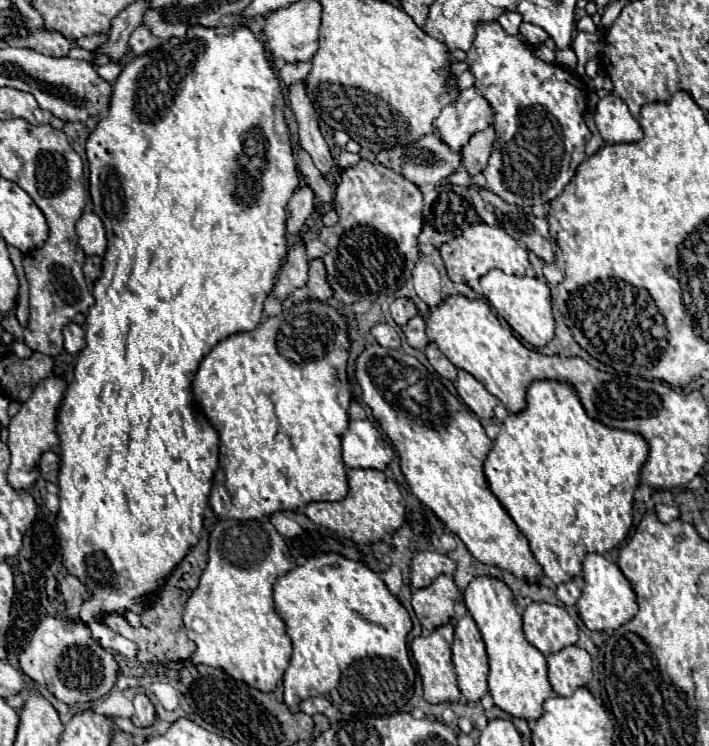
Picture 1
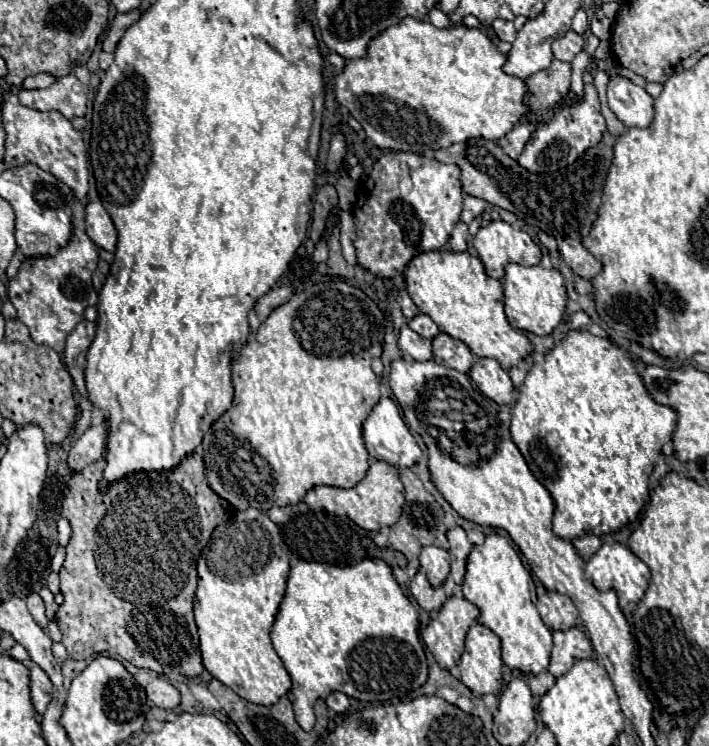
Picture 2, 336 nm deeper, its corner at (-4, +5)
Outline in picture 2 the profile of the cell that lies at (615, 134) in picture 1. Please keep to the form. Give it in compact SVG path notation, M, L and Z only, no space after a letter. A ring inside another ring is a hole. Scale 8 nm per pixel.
M616 76L608 84L608 104L628 128L646 128L654 118L654 98L632 80Z

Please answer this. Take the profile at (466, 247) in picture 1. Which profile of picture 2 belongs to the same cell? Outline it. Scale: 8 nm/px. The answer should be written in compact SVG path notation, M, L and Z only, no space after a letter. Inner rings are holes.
M502 220L482 226L474 236L474 248L484 262L486 274L498 280L504 278L506 264L534 266L542 256L540 246L524 230L514 230Z

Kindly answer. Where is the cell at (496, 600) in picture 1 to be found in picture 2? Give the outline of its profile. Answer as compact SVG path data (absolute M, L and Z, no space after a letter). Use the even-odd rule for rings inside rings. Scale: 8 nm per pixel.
M490 534L490 536L486 536L484 544L472 548L472 552L468 554L468 560L466 560L466 576L462 580L462 590L464 590L464 598L480 608L478 622L488 626L502 640L502 658L504 658L506 666L520 670L524 674L530 674L530 672L540 674L542 670L548 668L550 650L552 650L552 630L542 622L542 618L538 614L536 586L534 586L530 572L524 568L514 546L510 546L502 534Z

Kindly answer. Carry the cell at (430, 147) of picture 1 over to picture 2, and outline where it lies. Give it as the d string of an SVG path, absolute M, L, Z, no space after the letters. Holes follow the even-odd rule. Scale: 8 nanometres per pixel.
M606 132L602 140L588 148L572 166L552 172L534 174L528 172L498 146L498 142L488 142L484 138L472 138L468 142L452 144L434 154L436 160L446 164L458 164L462 170L464 192L482 198L494 206L500 206L516 214L526 224L544 230L546 234L560 238L582 240L590 234L594 220L598 218L600 198L604 190L604 180L614 158L614 138Z

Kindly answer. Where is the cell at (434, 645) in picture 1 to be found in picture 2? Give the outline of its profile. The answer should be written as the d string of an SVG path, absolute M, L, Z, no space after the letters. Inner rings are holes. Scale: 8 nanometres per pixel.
M450 596L436 618L422 630L422 640L442 668L452 668L464 652L464 638L480 616L478 606L466 598Z

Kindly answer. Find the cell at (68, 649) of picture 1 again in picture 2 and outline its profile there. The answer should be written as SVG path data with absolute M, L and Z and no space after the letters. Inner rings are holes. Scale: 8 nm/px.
M30 592L30 594L26 596L26 606L28 606L32 618L34 618L42 628L46 628L48 620L46 620L46 614L44 614L44 602L42 602L42 598L40 598L36 592Z

